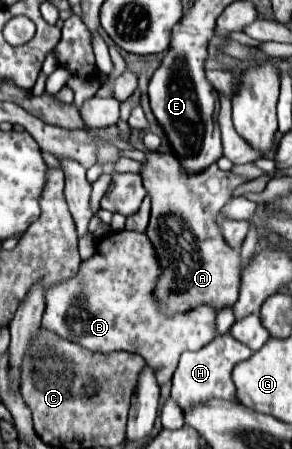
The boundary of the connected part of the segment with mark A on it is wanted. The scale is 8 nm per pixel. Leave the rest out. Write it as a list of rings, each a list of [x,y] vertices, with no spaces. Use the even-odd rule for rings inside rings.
[[[147,153],[141,177],[151,195],[151,221],[145,233],[163,267],[155,289],[161,309],[165,313],[185,313],[201,303],[215,309],[233,305],[239,293],[241,257],[239,249],[231,249],[223,241],[219,211],[231,199],[233,187],[245,181],[221,171],[217,163],[203,169],[203,173],[187,173],[173,153]],[[169,291],[177,293],[177,299],[169,299]]]

